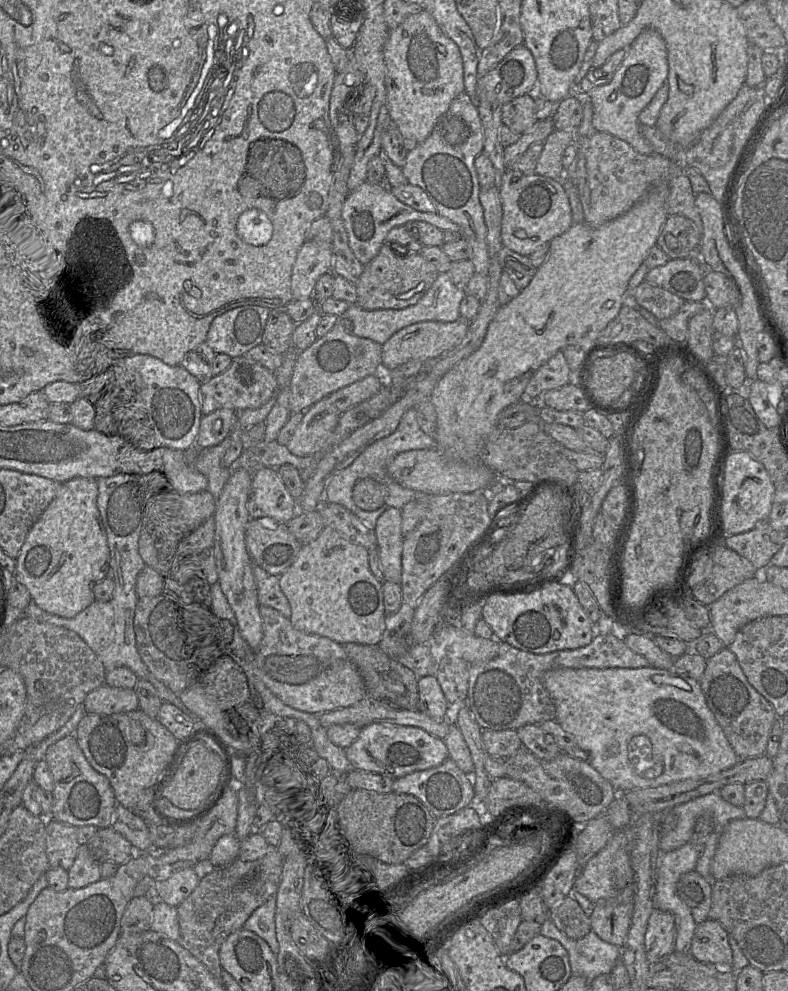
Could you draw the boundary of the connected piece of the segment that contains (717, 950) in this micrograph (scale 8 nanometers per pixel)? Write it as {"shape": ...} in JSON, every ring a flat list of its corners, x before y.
{"shape":[[708,918,697,924,688,953,697,961,731,968,732,950,728,936,720,922]]}

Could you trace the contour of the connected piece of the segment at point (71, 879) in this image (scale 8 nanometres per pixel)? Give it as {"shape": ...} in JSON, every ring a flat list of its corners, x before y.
{"shape":[[81,845,68,870,68,888,84,888,101,879,100,863,93,857,87,845]]}

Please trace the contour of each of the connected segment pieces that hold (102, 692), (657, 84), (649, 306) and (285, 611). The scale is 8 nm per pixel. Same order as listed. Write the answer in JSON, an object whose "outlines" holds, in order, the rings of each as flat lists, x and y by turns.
{"outlines":[[[104,683,86,695,83,706,86,714,111,715,134,711,139,708,139,702,133,689]],[[644,29,627,48,626,55,612,80,591,90,592,125,596,131,607,132,626,141,635,151,643,155,653,153,653,148,641,133,640,112,650,103,668,77,667,48,661,34]],[[643,281,634,290,629,290,637,303,662,320,675,315,685,303,685,300,670,291]],[[253,565,253,574,257,585,259,604,274,608,285,618,289,618,291,607,280,588,279,576,269,574,259,565]]]}

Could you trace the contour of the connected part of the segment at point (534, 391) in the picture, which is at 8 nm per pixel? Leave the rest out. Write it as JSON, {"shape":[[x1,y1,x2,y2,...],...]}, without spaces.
{"shape":[[562,350,557,351,531,377,524,396,526,399,539,400,543,392,562,387,569,382,569,366]]}

